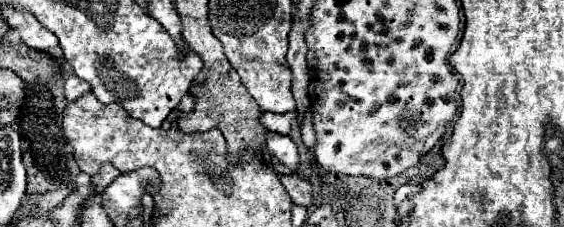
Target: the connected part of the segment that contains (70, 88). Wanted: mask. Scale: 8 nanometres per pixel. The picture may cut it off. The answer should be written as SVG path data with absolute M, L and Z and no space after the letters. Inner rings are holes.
M76 75L66 77L66 81L64 81L64 97L66 97L68 103L76 101L86 91L88 91L88 83L84 83L82 79L78 79Z

